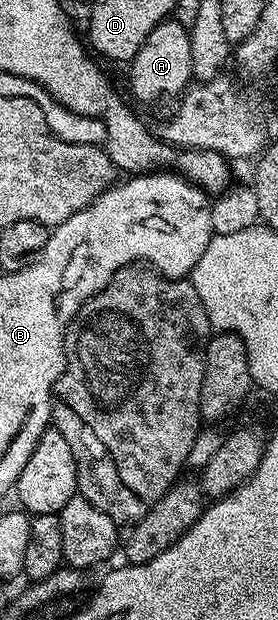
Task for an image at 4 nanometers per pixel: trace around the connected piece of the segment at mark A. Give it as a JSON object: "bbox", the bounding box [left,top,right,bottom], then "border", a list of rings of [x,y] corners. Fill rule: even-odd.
{"bbox":[131,19,192,101],"border":[[[177,19],[161,22],[145,39],[137,55],[131,58],[131,93],[139,101],[159,101],[162,97],[178,98],[192,84],[191,64],[191,34],[188,26],[182,25]]]}

